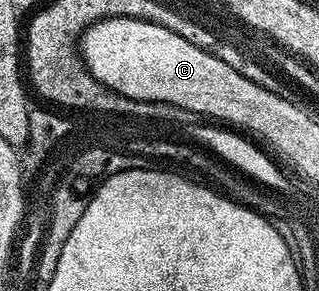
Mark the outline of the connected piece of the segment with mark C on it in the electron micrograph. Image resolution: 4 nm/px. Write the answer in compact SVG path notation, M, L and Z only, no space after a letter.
M103 19L84 31L79 50L91 76L118 95L141 102L171 103L183 110L191 110L198 117L208 115L208 120L241 129L241 103L243 93L249 89L249 77L237 73L237 69L225 65L225 61L213 57L205 49L185 41L185 37L161 25L146 23L144 19Z

